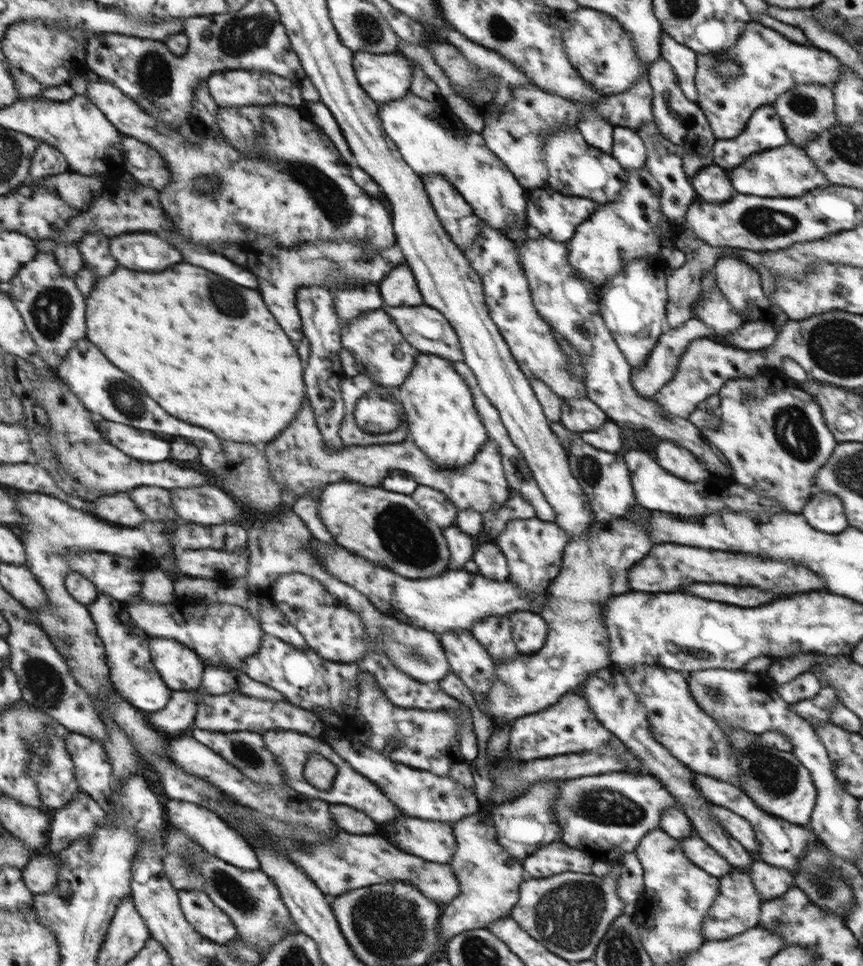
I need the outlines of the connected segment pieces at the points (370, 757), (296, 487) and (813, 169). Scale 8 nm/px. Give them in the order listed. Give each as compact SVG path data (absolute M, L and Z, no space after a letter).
M323 736L360 775L370 779L385 793L406 817L456 823L465 816L478 813L481 804L475 798L473 789L458 785L448 774L435 776L433 773L412 769L393 762L385 751L377 752L349 737Z
M308 398L303 402L303 409L295 421L287 426L281 436L264 447L269 463L271 463L272 477L282 488L288 486L297 499L305 496L310 490L324 488L343 480L363 486L380 485L385 478L385 473L399 469L408 472L418 485L430 486L442 491L454 503L457 510L471 509L481 515L488 510L501 508L510 491L505 472L502 470L502 454L499 452L498 444L492 440L487 439L487 446L479 450L479 458L475 458L471 466L459 467L459 469L437 467L408 439L389 445L368 445L331 450L327 448L324 436L319 431L315 411Z
M785 144L775 150L765 150L750 154L743 159L734 169L728 171L730 182L733 184L734 193L751 196L767 196L767 198L781 198L781 196L803 196L805 192L821 186L831 186L821 170L814 165L813 159L805 153L802 147Z

